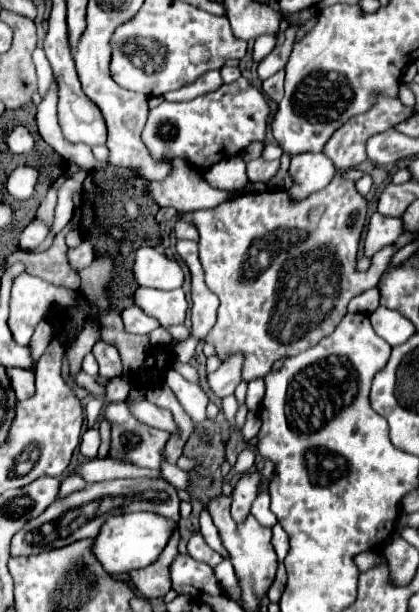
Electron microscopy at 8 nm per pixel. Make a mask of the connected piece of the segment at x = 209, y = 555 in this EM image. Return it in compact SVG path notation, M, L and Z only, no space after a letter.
M199 532L193 534L193 538L191 538L189 544L187 544L187 550L189 550L189 556L193 556L195 560L207 562L209 566L217 566L217 564L223 560L221 554L217 554L215 550L211 550L211 548L207 546L207 542L203 540L203 536L201 536Z

